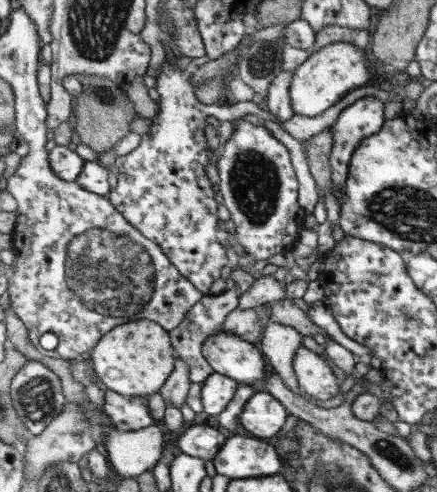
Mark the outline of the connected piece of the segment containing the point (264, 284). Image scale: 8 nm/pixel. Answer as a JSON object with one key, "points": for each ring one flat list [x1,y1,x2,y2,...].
{"points":[[272,275,261,276,249,289,242,289,238,309,262,308,264,304,288,297,285,282,279,282]]}

